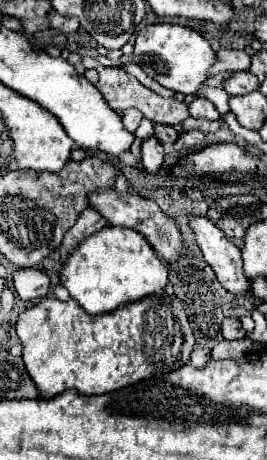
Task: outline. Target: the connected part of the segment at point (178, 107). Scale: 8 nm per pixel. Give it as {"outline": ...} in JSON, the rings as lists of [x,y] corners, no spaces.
{"outline":[[[99,67],[99,83],[97,89],[101,91],[101,95],[105,97],[107,105],[115,111],[125,111],[129,107],[139,109],[147,119],[151,119],[153,123],[165,123],[165,125],[179,125],[189,117],[187,111],[187,103],[183,101],[175,101],[175,99],[165,99],[161,95],[157,95],[155,91],[147,89],[145,85],[141,85],[133,75],[129,75],[123,69],[109,69],[109,67]]]}

